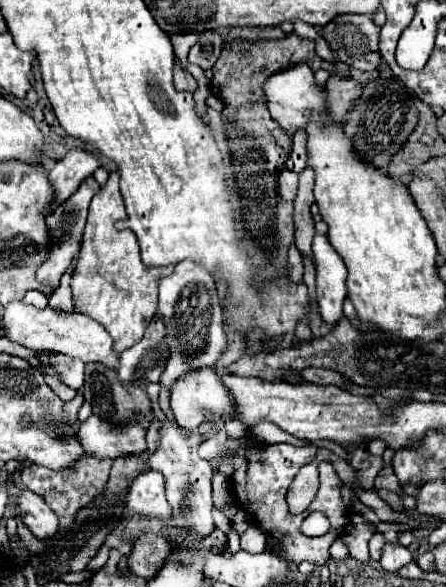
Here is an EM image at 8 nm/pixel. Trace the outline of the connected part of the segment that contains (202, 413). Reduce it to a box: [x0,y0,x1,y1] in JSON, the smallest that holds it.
[170,370,242,430]

